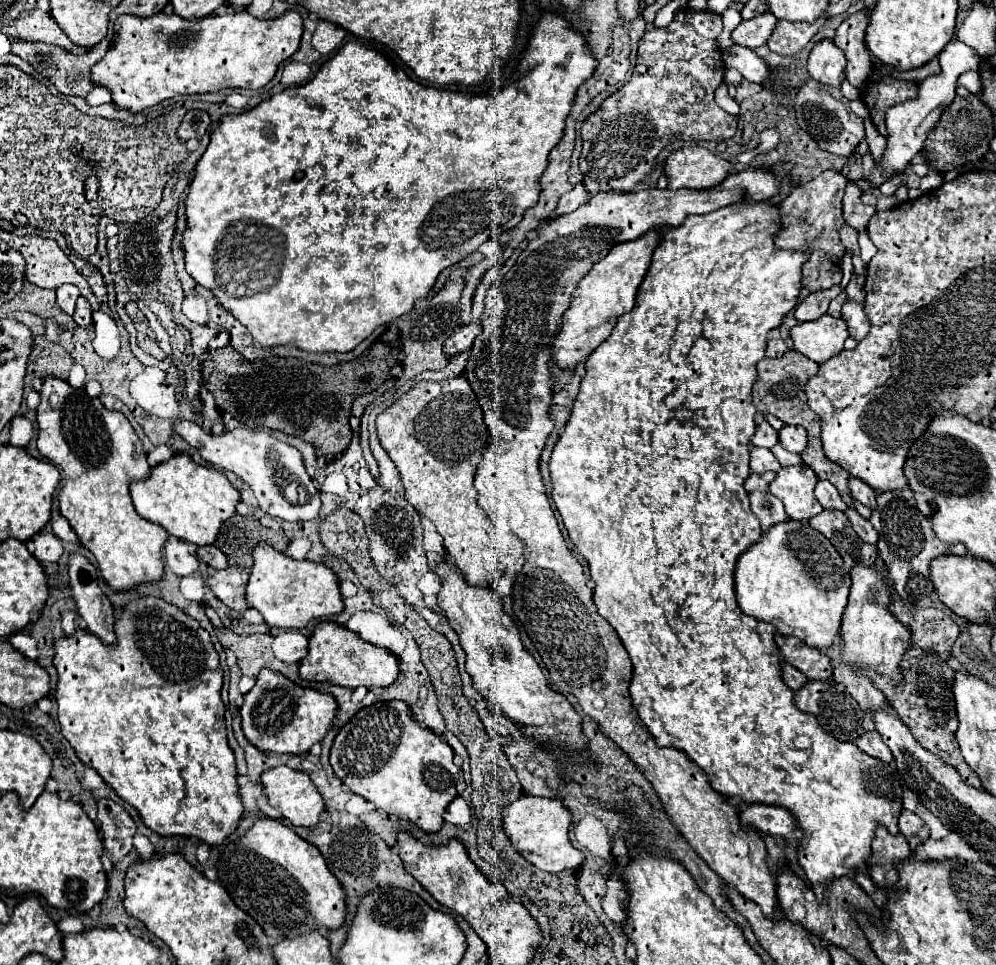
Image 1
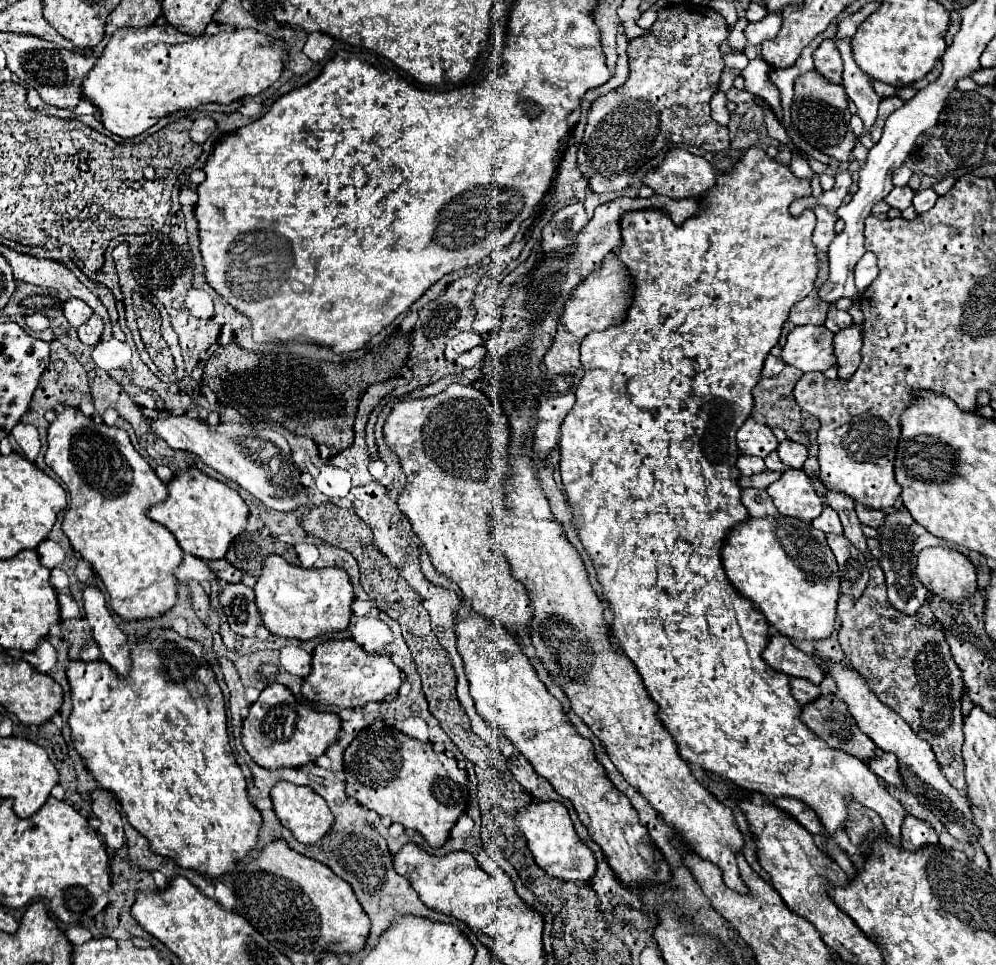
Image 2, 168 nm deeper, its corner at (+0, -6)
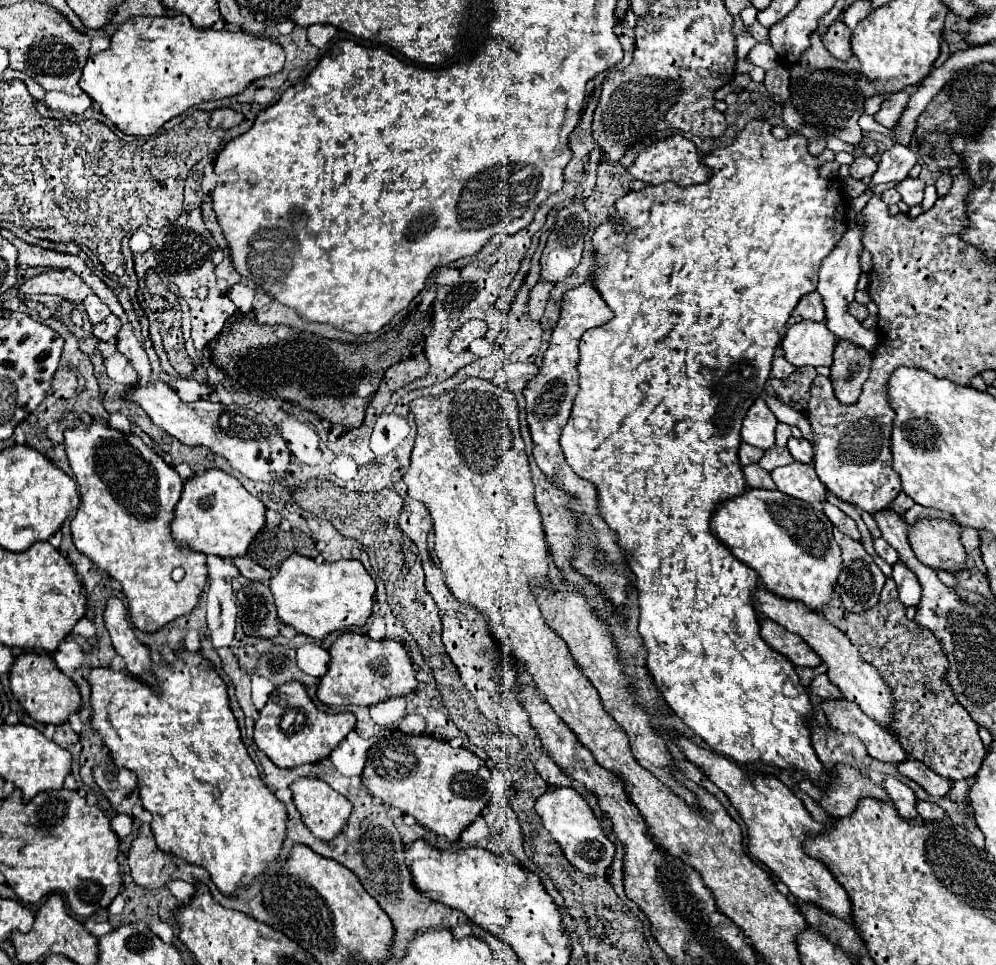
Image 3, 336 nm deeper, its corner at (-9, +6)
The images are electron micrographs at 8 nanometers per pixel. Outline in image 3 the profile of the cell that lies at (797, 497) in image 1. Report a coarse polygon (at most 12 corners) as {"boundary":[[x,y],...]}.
{"boundary":[[810,464],[774,468],[776,488],[808,504],[826,500]]}

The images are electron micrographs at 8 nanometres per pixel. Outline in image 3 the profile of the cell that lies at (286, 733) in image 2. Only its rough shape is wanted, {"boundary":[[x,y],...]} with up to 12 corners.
{"boundary":[[302,682],[270,694],[254,742],[276,766],[326,758],[354,724]]}

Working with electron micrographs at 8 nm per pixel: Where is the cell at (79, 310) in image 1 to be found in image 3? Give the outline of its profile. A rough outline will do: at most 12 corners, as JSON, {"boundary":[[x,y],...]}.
{"boundary":[[110,314],[92,326],[98,340],[116,338],[120,320]]}

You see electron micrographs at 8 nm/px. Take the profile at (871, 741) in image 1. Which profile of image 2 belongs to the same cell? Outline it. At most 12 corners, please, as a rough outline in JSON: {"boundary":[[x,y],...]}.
{"boundary":[[883,752],[869,760],[869,768],[883,782],[903,788],[899,764]]}

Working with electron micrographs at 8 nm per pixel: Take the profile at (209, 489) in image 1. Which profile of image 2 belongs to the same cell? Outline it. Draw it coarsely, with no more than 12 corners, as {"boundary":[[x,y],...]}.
{"boundary":[[189,468],[149,510],[183,552],[223,560],[245,530],[237,490]]}

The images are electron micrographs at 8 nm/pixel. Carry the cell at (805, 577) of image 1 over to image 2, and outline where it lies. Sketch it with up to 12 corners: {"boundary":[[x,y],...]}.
{"boundary":[[749,516],[725,536],[731,584],[783,636],[835,626],[825,534]]}

